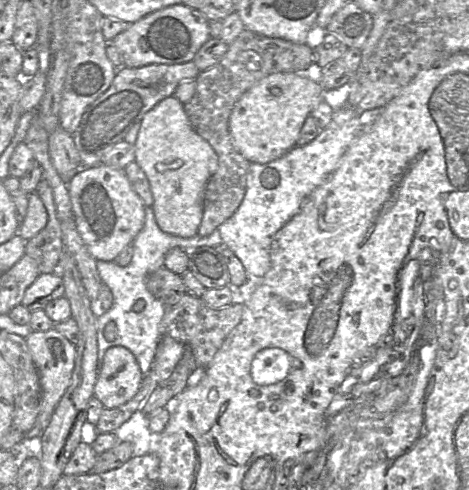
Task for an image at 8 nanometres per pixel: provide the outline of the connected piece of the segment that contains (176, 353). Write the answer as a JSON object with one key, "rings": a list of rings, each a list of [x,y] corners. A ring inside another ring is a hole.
{"rings":[[[164,335],[157,347],[154,361],[148,374],[156,383],[167,379],[181,359],[186,346],[169,335]]]}

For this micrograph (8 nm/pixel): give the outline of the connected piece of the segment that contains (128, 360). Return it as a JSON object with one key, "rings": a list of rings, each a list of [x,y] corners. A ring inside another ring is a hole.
{"rings":[[[113,346],[104,354],[94,396],[106,409],[117,408],[135,396],[142,380],[143,374],[133,353],[123,346]]]}

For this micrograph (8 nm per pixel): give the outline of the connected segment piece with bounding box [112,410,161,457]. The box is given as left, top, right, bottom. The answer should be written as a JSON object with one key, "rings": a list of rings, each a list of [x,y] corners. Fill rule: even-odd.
{"rings":[[[141,410],[135,411],[132,416],[112,433],[119,443],[131,443],[133,457],[154,454],[160,442],[160,433],[151,432],[150,418]]]}

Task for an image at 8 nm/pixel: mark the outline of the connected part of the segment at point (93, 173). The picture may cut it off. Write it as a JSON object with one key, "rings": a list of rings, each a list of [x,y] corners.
{"rings":[[[101,163],[81,168],[67,184],[77,230],[95,260],[114,261],[125,246],[132,243],[145,221],[145,205],[133,190],[124,169]]]}

